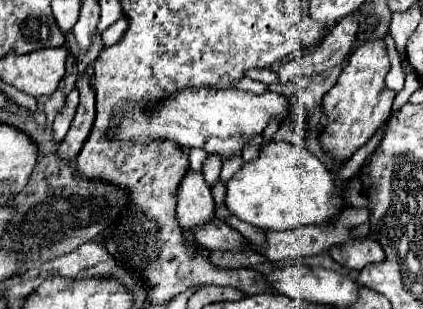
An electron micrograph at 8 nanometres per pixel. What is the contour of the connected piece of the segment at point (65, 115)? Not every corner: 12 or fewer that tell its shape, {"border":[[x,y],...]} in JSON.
{"border":[[76,87],[53,123],[54,142],[66,136],[79,103]]}

